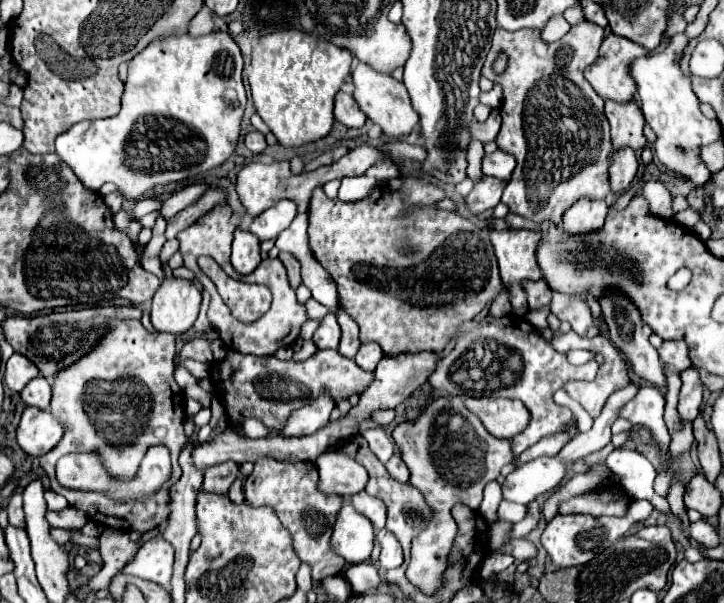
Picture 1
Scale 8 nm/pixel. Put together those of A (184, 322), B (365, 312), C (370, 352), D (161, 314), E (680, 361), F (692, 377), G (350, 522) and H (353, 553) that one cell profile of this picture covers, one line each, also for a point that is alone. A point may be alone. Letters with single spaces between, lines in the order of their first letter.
A D
B
C
E
F
G H

